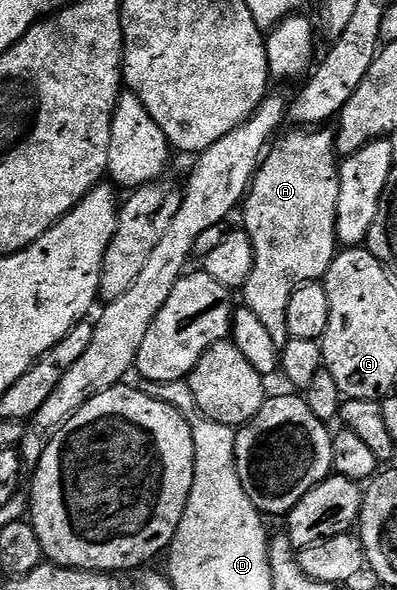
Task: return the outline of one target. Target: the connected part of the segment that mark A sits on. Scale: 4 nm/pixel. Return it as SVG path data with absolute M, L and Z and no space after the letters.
M297 127L292 131L294 133L287 134L281 142L278 140L266 152L243 202L243 228L253 240L255 251L253 270L243 290L243 305L255 311L256 317L263 322L263 327L267 327L271 339L275 339L279 347L285 346L290 339L287 303L291 303L291 295L301 285L320 282L339 252L337 208L341 170L334 130L329 127Z

